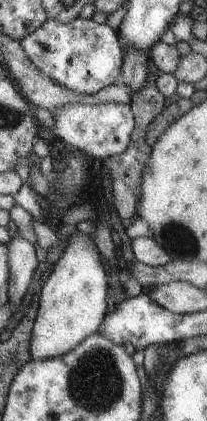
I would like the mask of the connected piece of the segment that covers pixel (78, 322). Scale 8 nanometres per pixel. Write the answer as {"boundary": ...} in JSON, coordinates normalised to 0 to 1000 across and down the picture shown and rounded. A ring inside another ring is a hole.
{"boundary":[[[372,546],[329,565],[304,606],[261,629],[256,646],[203,672],[193,720],[145,800],[145,838],[159,855],[261,850],[372,824],[420,798],[478,786],[517,748],[517,703],[527,691],[527,648],[498,625],[498,610],[444,558],[411,558]]]}

